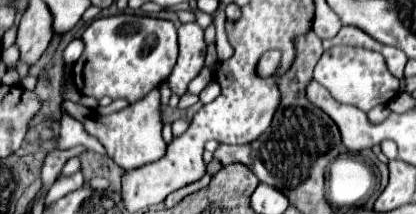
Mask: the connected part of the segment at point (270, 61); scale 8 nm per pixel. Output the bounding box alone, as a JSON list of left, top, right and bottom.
[256,51,282,77]

